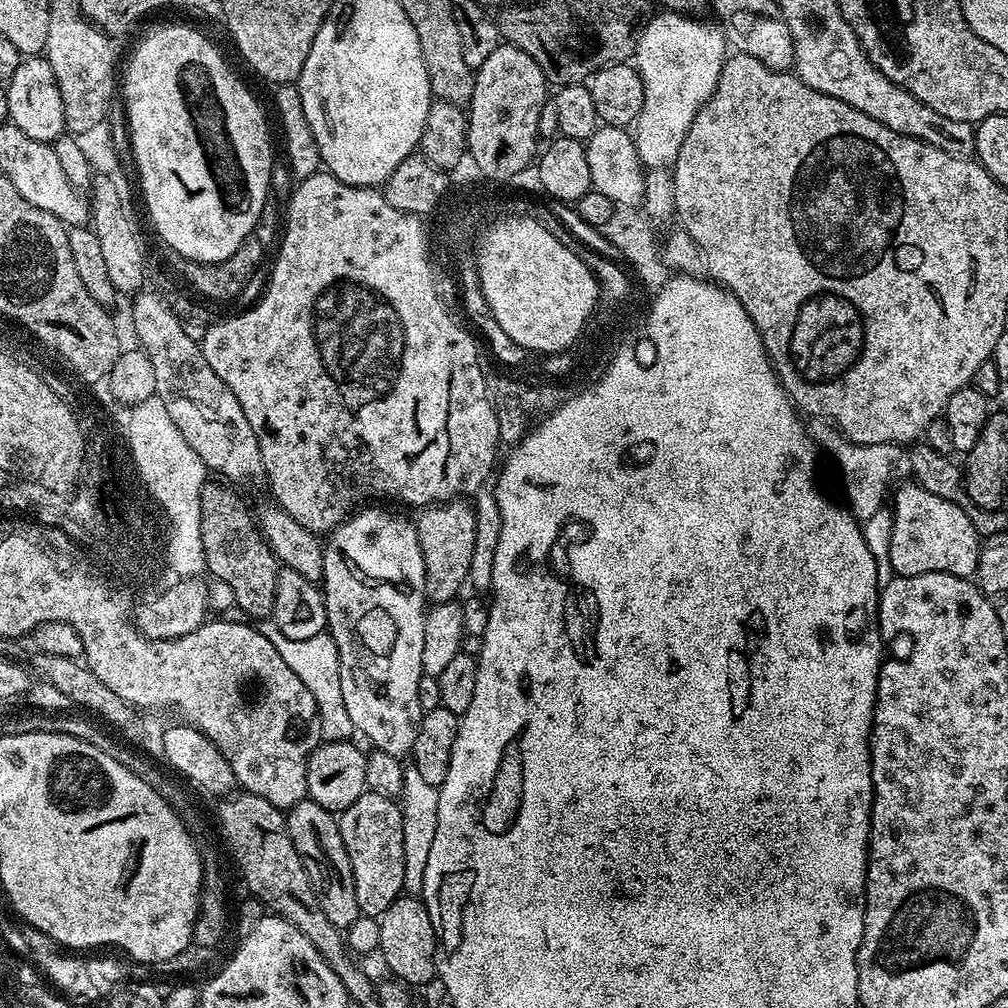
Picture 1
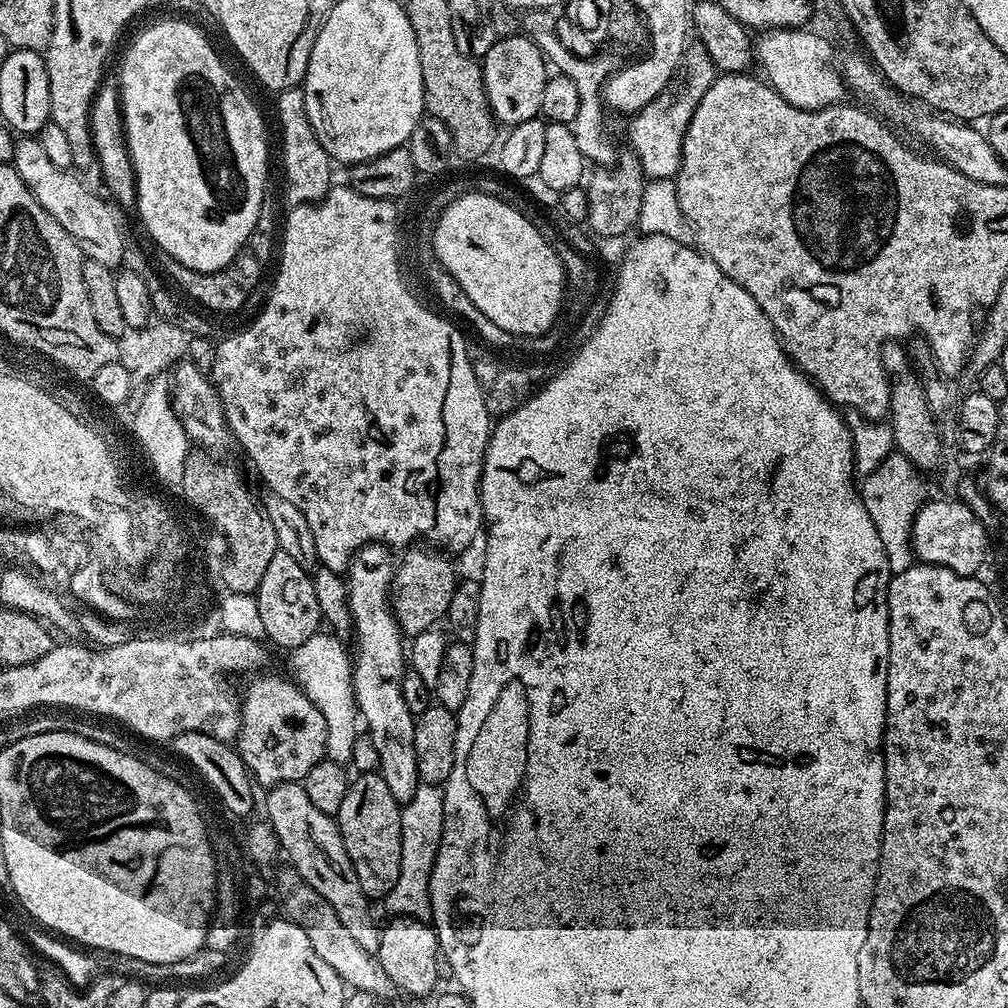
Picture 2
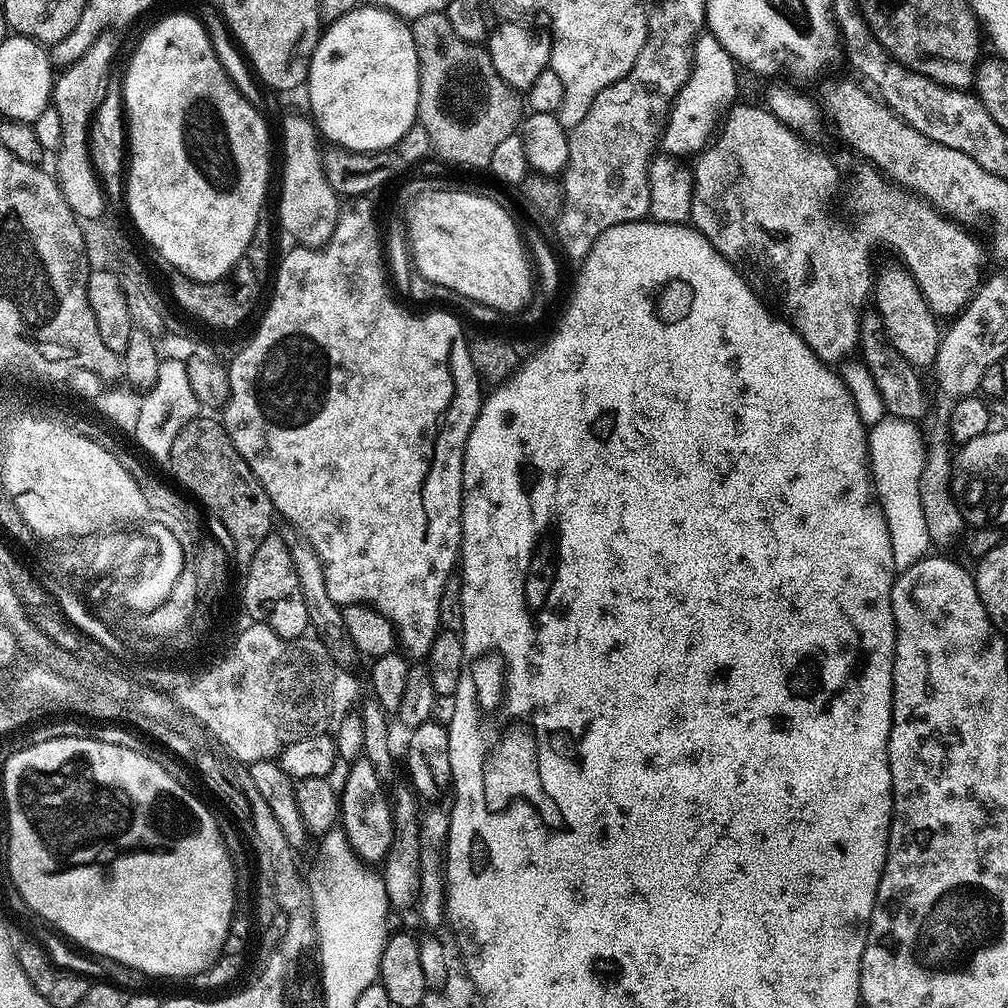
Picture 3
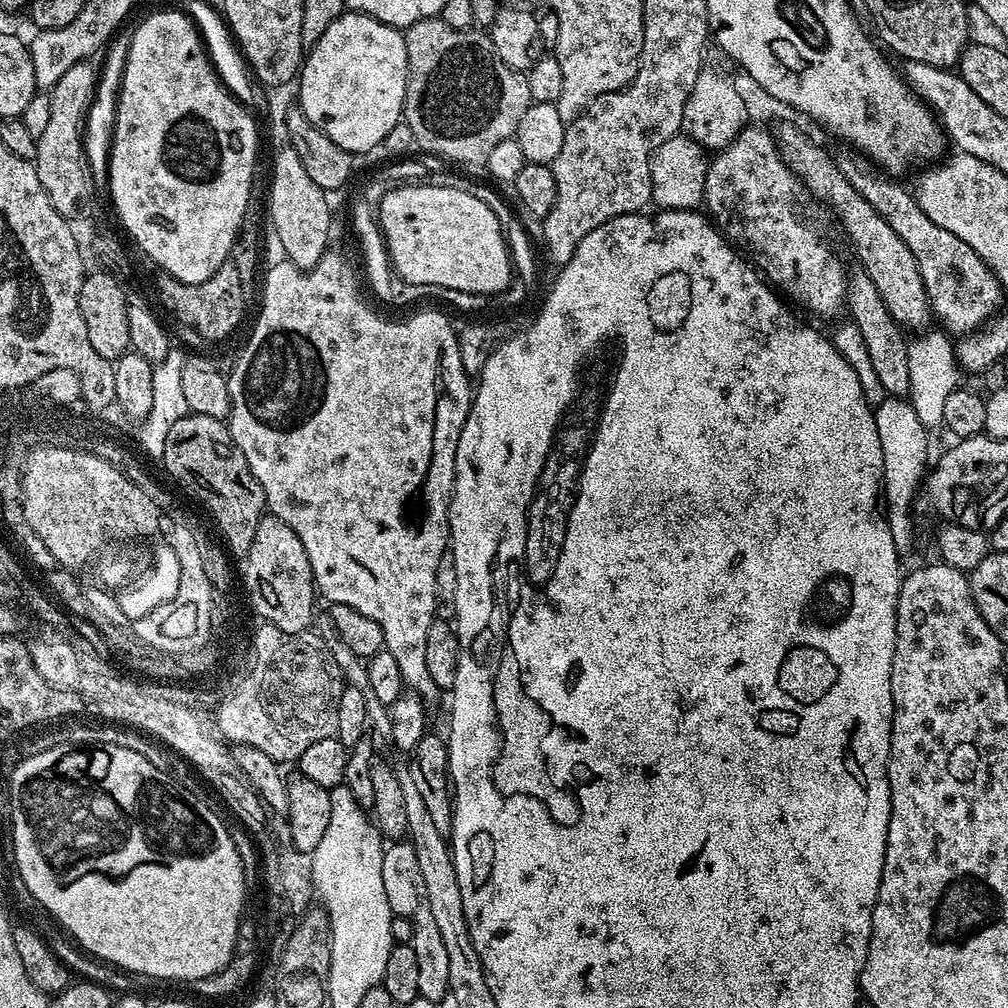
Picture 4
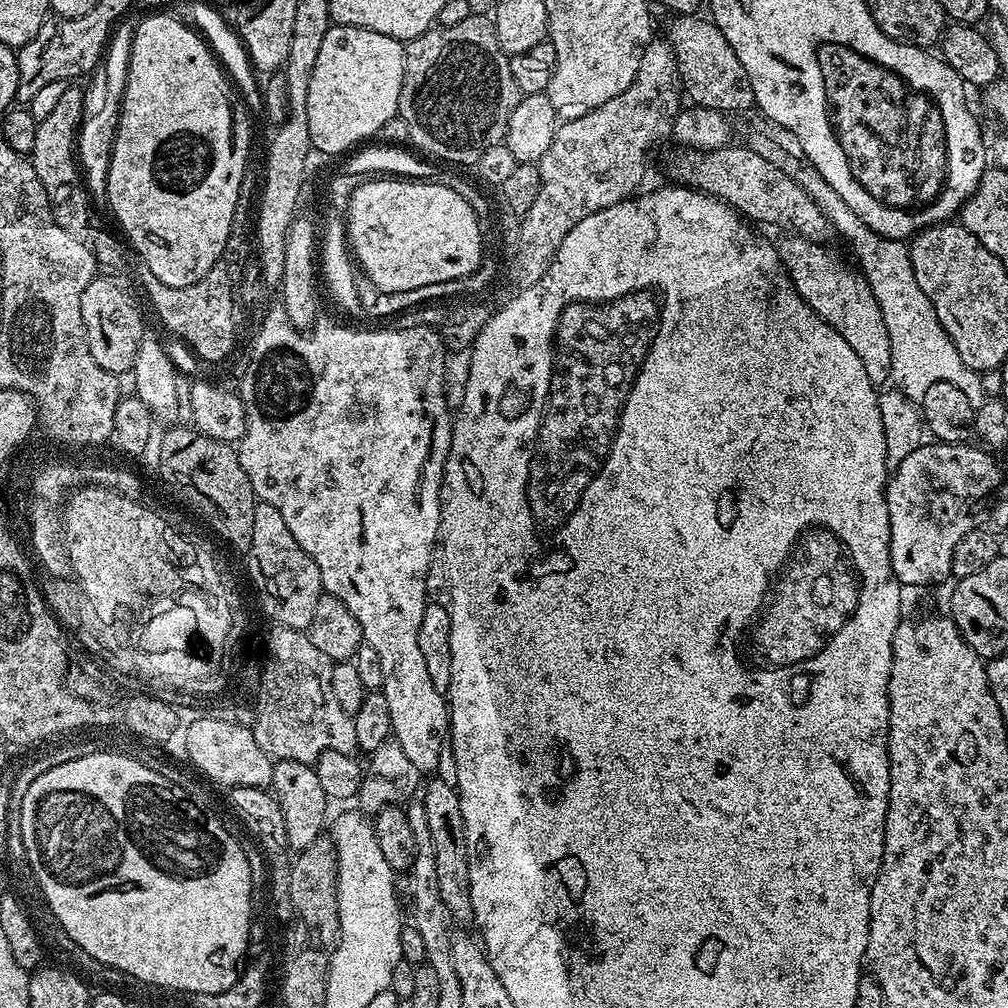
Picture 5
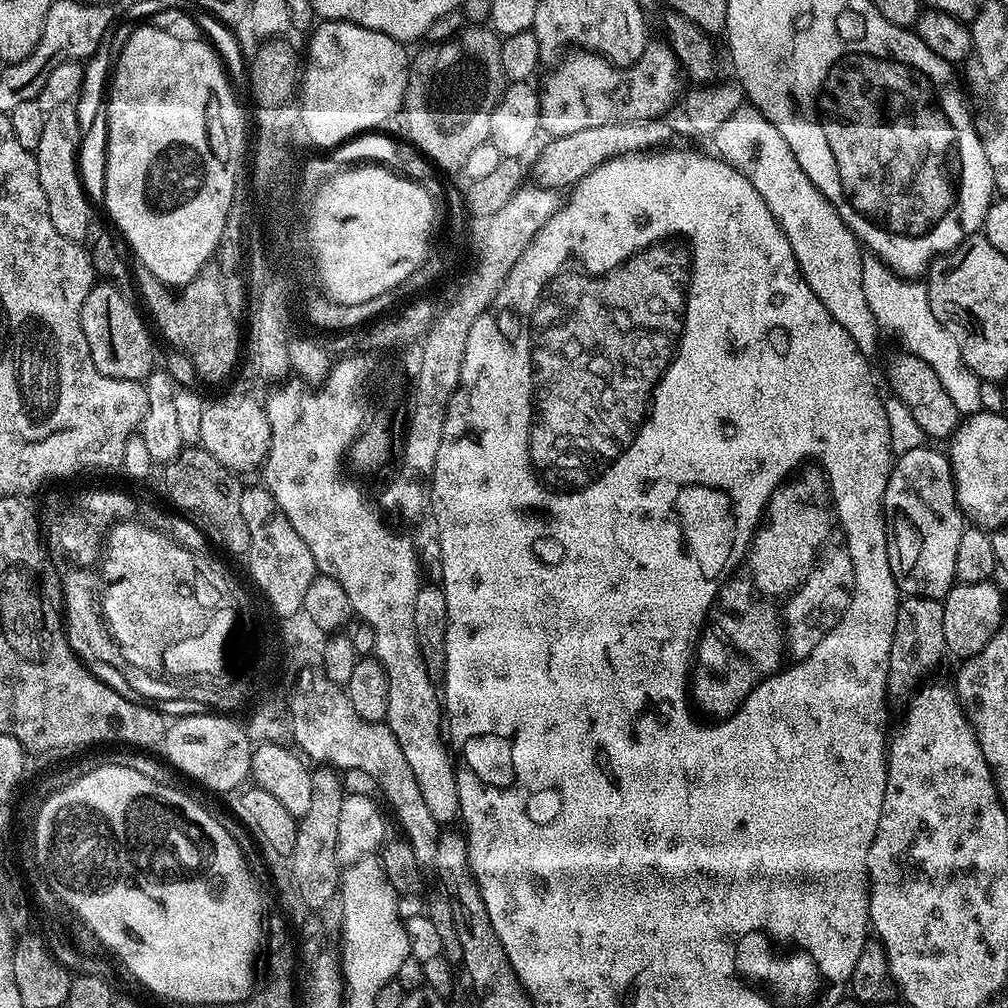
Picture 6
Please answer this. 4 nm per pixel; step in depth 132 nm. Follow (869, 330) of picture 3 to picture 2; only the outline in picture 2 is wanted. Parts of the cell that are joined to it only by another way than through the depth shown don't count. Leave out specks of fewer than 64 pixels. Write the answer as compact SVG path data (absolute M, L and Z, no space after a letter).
M889 342L882 346L880 351L884 373L888 375L888 382L891 384L890 406L888 416L896 443L895 451L900 452L914 466L920 469L921 473L929 474L940 464L940 455L944 452L944 446L940 442L940 432L936 429L937 417L932 416L927 406L926 394L921 378L916 377L912 370L914 366L910 359L909 349L900 342Z

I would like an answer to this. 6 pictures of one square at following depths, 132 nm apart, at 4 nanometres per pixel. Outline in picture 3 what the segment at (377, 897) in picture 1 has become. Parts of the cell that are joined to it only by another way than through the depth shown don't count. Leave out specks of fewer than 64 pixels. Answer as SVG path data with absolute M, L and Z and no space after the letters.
M367 758L351 761L346 788L340 793L339 823L348 835L352 851L369 866L376 866L388 857L392 846L394 826L392 825L392 805L385 781L374 770Z

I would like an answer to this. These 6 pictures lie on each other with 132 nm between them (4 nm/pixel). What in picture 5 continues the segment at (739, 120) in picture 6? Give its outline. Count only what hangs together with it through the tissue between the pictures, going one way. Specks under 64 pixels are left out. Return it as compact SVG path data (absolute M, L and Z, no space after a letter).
M795 234L782 244L782 259L788 270L788 277L798 290L798 294L825 320L858 354L866 374L870 374L870 382L877 386L889 383L890 370L890 334L886 334L886 326L882 318L882 310L864 280L864 273L851 263L840 260L836 252L828 249L829 245L815 240L806 240Z

